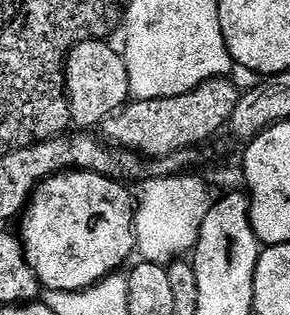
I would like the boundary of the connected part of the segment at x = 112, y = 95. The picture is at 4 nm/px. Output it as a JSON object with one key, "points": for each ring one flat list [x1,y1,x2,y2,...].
{"points":[[86,40,74,46,68,56,64,72,68,109,72,111,72,124,80,130,92,130,103,125,110,116,115,116,129,103,128,71,123,55,111,48,111,43,102,40]]}

